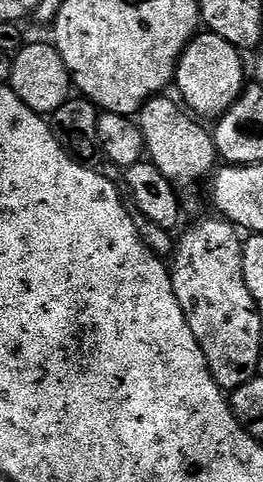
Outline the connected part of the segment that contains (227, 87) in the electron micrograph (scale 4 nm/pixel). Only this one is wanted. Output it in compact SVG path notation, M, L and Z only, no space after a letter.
M191 41L178 58L176 88L178 87L179 93L182 94L181 102L198 117L203 117L202 115L221 117L238 100L247 82L246 71L242 68L243 56L238 48L221 41L210 42L214 43L201 47L198 41Z

